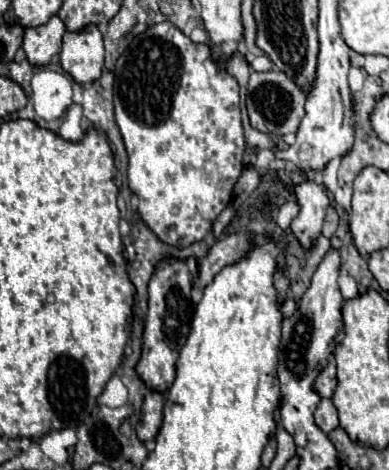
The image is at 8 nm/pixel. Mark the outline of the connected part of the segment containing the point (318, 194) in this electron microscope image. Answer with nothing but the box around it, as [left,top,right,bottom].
[291,180,329,250]

